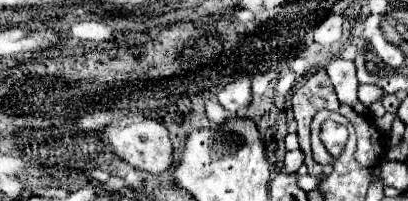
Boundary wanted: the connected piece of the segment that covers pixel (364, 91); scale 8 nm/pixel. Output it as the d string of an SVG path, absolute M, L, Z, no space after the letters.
M359 84L359 100L365 104L365 106L369 106L369 104L373 104L375 100L379 100L383 94L381 94L381 90L377 90L377 86L369 86L369 84Z

